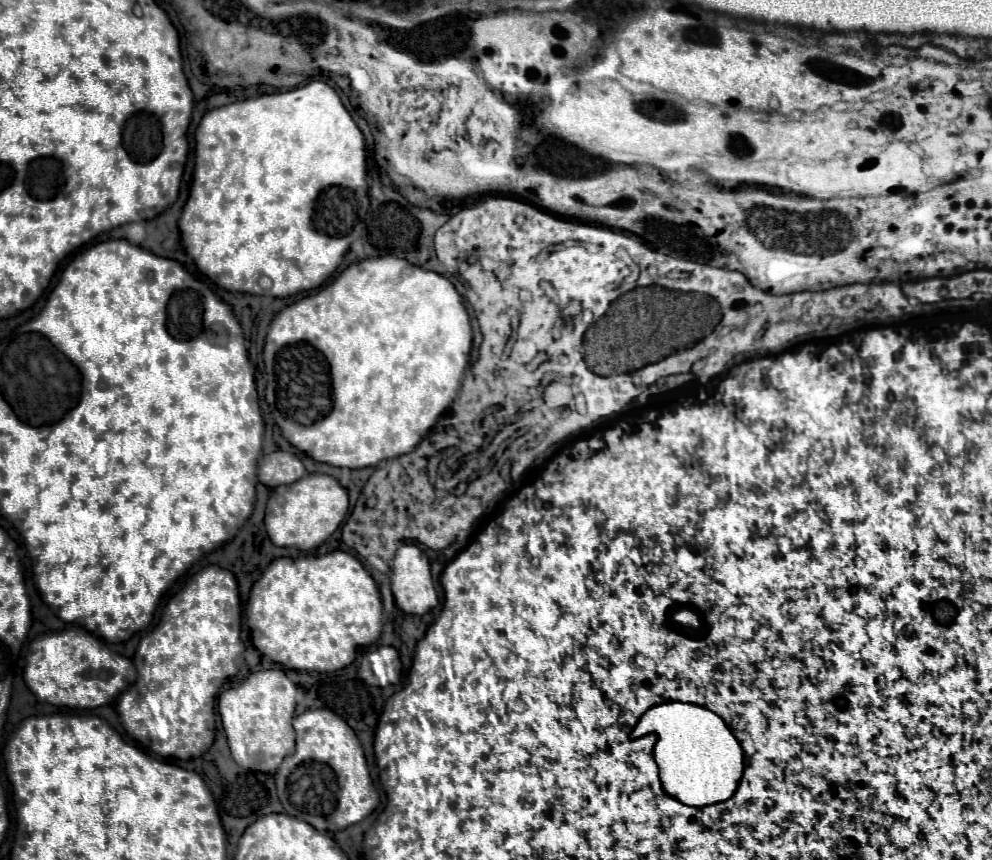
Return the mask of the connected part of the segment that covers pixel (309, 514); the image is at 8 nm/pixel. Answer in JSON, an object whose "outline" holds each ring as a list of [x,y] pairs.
{"outline":[[[310,473],[290,487],[282,485],[272,489],[266,505],[266,533],[276,547],[296,547],[310,551],[320,547],[344,521],[349,512],[349,498],[346,489],[330,475]]]}

